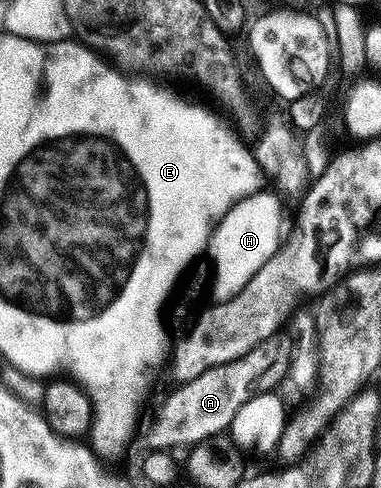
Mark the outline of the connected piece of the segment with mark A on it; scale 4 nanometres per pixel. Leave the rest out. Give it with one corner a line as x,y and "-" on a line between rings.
278,335
259,343
247,355
219,367
195,375
195,379
182,381
177,390
162,403
153,417
153,426
146,435
146,446
149,449
176,450
176,445
192,447
208,437
224,434
230,428
236,412
243,403
269,390
276,390
281,380
286,380
290,372
295,342
292,336

